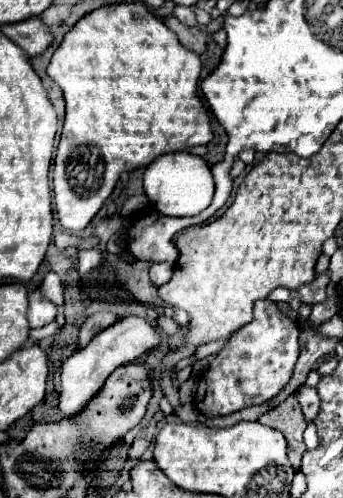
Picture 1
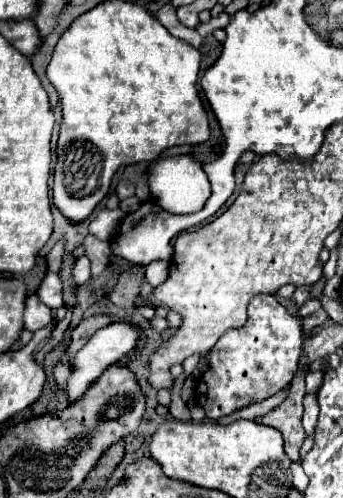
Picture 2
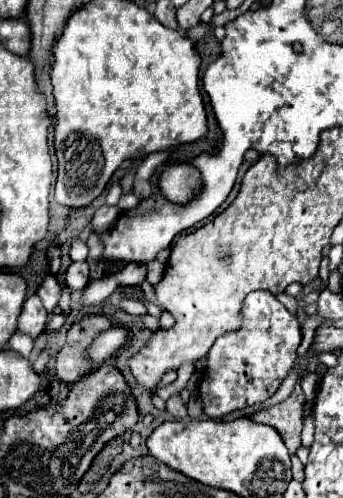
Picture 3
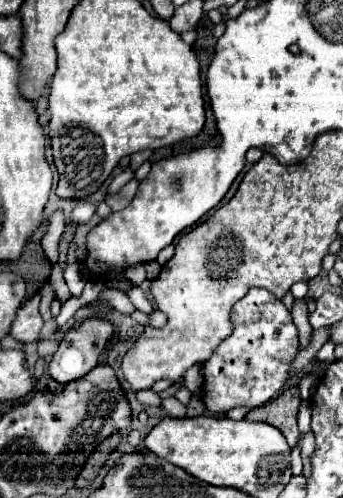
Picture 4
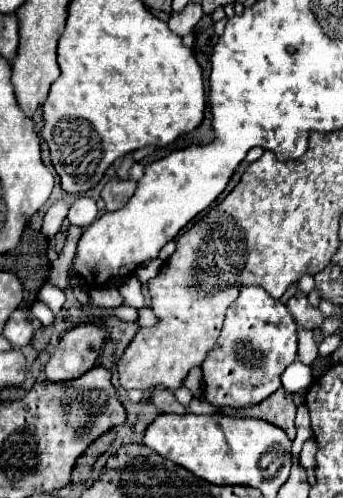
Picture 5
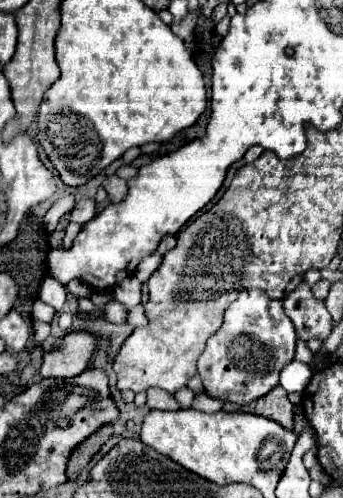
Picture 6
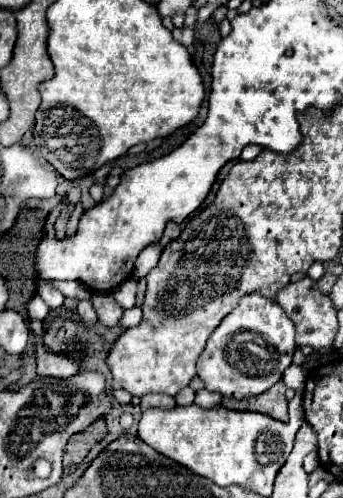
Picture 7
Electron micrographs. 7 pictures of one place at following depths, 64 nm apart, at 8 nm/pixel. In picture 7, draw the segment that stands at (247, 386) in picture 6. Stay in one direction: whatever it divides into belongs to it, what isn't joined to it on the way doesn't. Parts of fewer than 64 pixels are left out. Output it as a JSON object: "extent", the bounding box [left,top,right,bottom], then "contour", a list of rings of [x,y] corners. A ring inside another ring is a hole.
{"extent":[196,292,296,400],"contour":[[[254,292],[244,296],[240,306],[236,306],[212,332],[198,358],[196,372],[208,390],[240,400],[272,388],[292,364],[294,350],[296,342],[292,320],[274,300]]]}

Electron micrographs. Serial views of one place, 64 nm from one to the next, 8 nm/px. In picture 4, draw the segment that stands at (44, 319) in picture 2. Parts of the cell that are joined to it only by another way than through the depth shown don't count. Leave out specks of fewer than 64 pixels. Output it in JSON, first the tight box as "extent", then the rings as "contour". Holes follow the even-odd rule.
{"extent":[10,294,44,344],"contour":[[[40,294],[32,296],[16,314],[16,320],[12,322],[10,328],[10,336],[22,344],[26,342],[34,342],[44,326],[42,316],[38,312],[38,304],[40,304]]]}

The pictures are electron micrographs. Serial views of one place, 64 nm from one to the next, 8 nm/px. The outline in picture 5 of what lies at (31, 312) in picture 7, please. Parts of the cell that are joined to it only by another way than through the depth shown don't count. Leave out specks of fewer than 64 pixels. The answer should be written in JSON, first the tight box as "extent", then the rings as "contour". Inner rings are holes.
{"extent":[32,302,54,326],"contour":[[[36,302],[36,304],[32,306],[32,312],[34,312],[34,316],[36,316],[44,326],[50,326],[50,324],[54,322],[54,314],[52,314],[52,310],[50,310],[44,302]]]}

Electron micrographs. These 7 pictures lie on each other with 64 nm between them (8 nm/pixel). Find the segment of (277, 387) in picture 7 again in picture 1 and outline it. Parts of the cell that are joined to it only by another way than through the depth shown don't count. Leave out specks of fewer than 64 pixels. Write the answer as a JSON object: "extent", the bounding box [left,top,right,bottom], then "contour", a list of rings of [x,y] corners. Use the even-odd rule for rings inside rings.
{"extent":[258,392,306,470],"contour":[[[298,392],[290,394],[284,402],[274,406],[270,412],[258,418],[260,424],[270,426],[274,430],[280,430],[288,440],[288,458],[294,466],[294,470],[300,470],[300,460],[306,450],[302,434],[306,430],[306,422],[302,416],[302,408],[298,404]]]}

